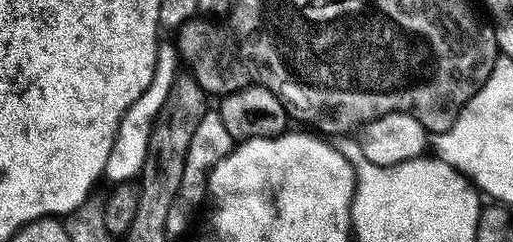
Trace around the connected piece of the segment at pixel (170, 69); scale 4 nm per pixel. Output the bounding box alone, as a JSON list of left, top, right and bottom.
[104,40,178,186]

